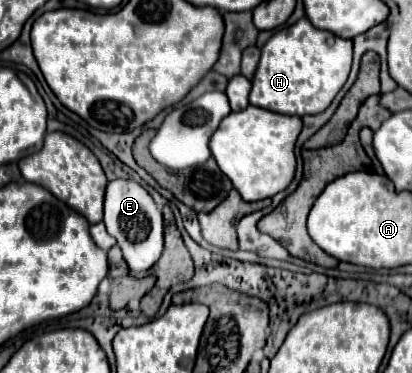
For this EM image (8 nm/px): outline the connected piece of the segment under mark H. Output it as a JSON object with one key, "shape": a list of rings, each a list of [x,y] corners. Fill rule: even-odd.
{"shape":[[[307,17],[277,31],[261,49],[261,61],[253,77],[251,105],[283,115],[323,113],[345,85],[353,59],[351,39],[341,39],[329,31],[315,29]]]}

